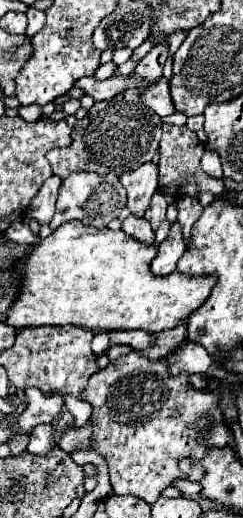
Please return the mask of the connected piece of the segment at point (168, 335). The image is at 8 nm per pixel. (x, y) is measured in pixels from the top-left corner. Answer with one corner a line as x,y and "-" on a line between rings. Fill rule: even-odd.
182,320
180,324
176,324
174,328
166,330
166,332
156,332
154,336
154,344
140,350
142,356
146,356
148,360
162,360
166,354
170,354
174,348
178,348
178,344
182,344
186,340
186,322

